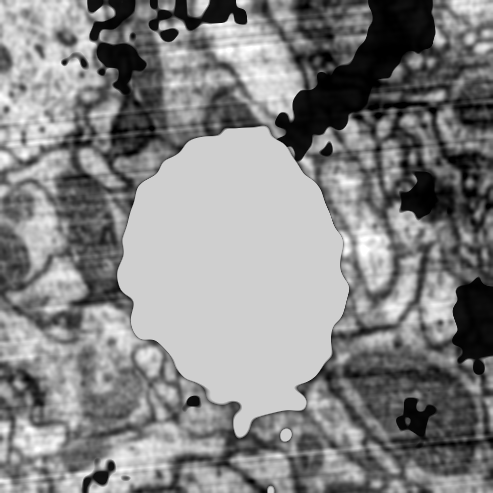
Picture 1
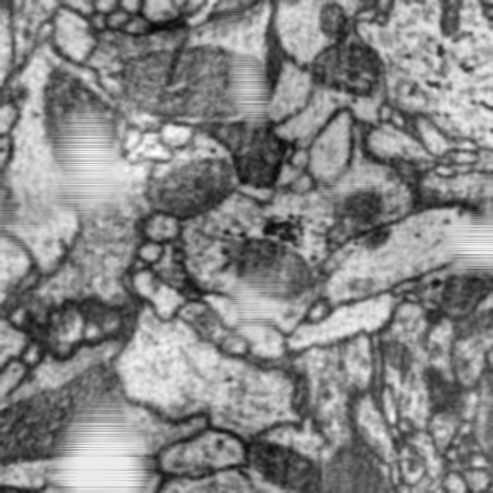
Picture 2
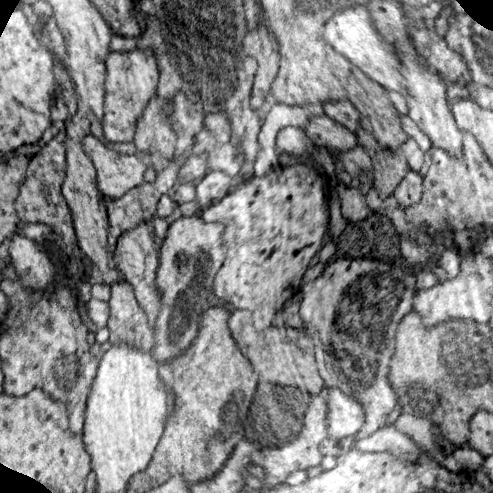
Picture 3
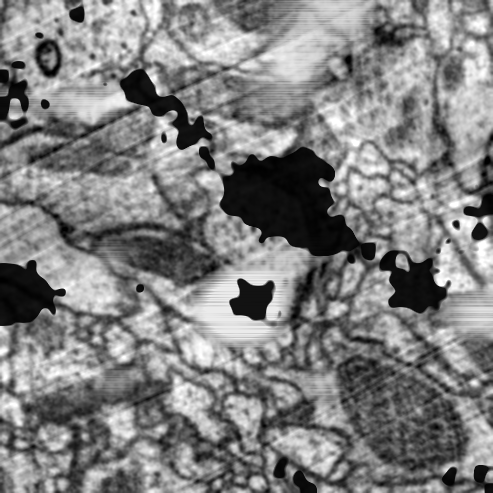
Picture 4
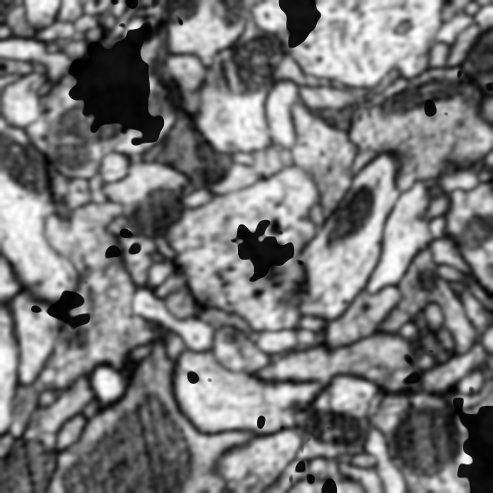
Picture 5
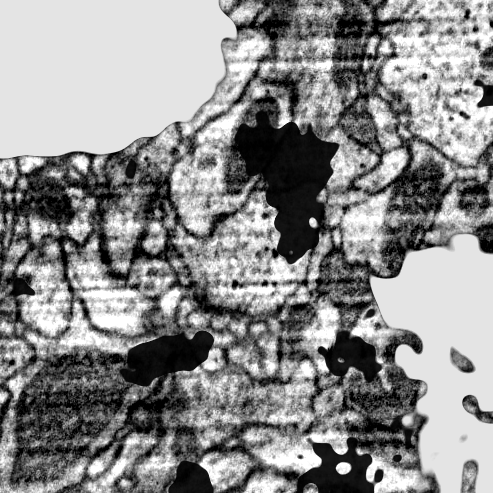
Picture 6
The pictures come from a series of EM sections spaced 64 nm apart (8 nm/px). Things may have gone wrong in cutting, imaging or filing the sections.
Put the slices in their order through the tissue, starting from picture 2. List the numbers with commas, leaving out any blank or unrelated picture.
2, 5, 6, 1, 4, 3

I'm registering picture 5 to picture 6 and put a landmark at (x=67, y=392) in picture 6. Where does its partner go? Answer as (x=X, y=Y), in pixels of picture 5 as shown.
(x=149, y=465)

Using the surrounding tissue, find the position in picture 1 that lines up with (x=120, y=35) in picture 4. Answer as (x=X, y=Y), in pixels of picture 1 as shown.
(x=38, y=124)

